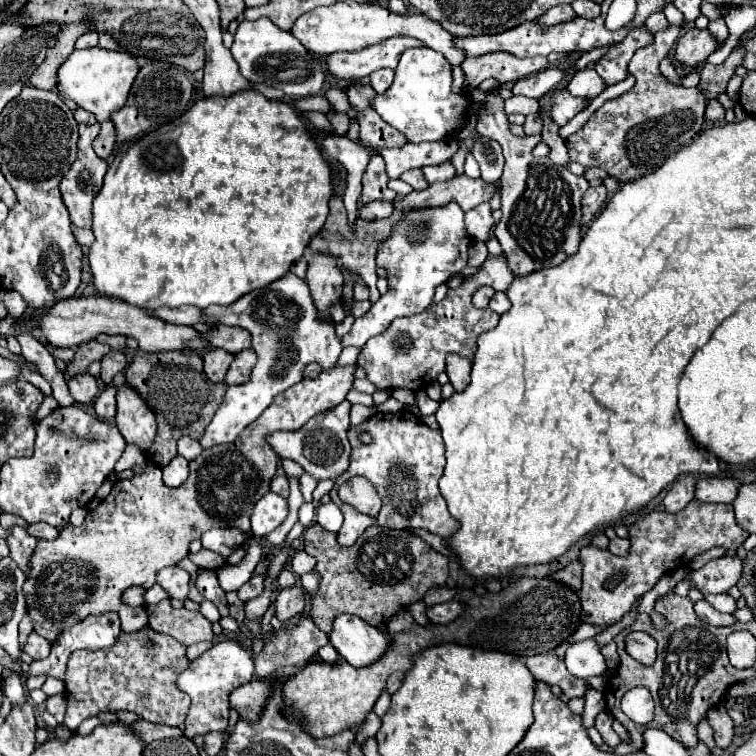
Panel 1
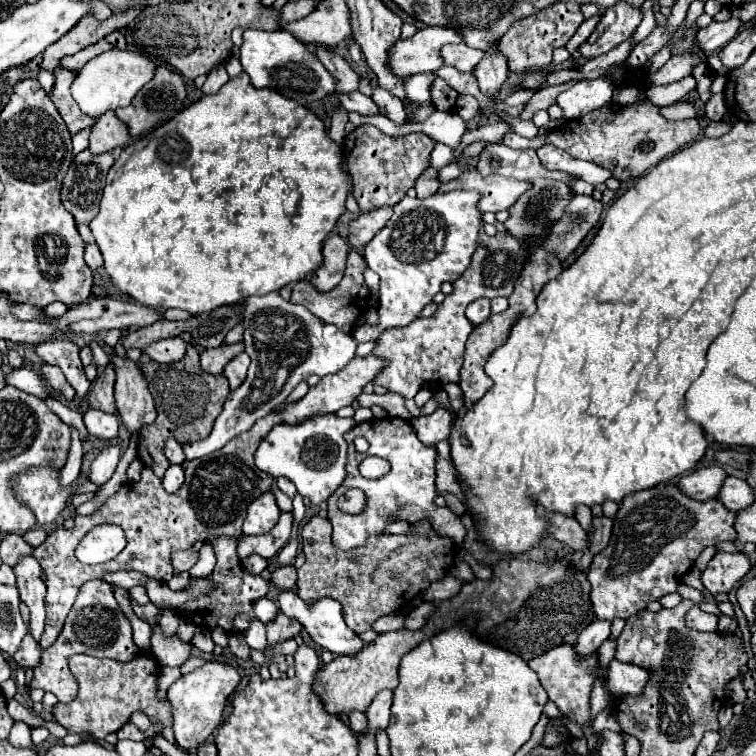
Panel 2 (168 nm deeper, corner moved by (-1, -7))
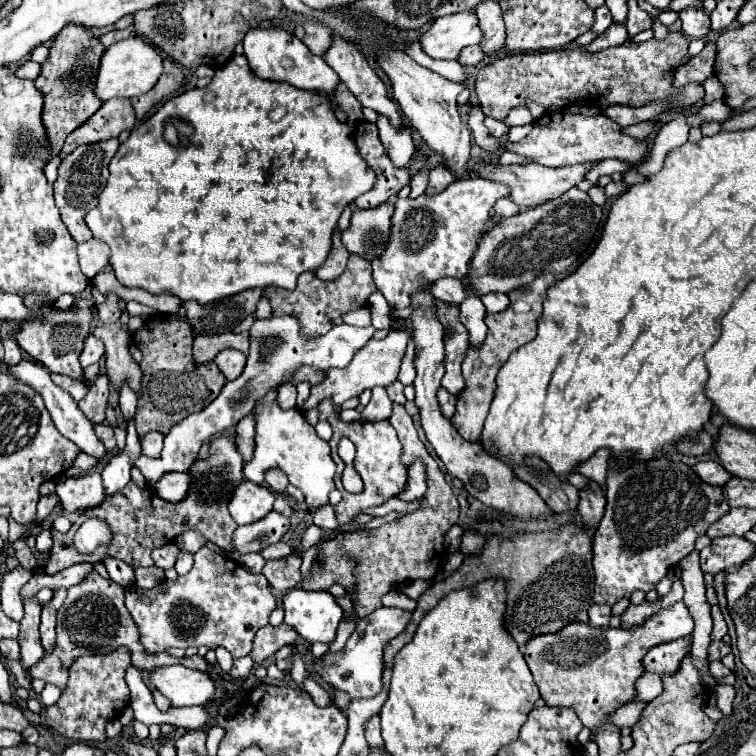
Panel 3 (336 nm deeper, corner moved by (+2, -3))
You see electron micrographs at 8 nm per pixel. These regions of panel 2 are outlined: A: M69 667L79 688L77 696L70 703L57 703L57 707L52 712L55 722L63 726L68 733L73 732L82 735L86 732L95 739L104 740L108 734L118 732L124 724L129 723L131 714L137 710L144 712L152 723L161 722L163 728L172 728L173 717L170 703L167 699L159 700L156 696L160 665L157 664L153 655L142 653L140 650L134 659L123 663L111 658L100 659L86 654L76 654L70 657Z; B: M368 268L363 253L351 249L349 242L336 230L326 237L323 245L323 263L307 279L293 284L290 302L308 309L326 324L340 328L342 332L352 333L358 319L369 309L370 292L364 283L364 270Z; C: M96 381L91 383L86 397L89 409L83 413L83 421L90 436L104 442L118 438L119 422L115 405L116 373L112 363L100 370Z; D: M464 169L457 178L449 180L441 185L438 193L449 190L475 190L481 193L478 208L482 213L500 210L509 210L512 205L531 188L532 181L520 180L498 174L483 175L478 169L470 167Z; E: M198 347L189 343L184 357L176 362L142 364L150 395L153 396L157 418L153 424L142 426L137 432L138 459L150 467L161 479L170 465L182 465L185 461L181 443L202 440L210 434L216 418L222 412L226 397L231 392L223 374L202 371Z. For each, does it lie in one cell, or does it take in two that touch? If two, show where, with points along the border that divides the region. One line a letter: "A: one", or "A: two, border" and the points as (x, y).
A: one
B: two, border (351, 249), (346, 256), (343, 276), (328, 291), (320, 291), (308, 277)
C: two, border (89, 408), (92, 407), (116, 414)
D: one
E: two, border (180, 443), (174, 437), (169, 437), (163, 443), (162, 451), (170, 464)

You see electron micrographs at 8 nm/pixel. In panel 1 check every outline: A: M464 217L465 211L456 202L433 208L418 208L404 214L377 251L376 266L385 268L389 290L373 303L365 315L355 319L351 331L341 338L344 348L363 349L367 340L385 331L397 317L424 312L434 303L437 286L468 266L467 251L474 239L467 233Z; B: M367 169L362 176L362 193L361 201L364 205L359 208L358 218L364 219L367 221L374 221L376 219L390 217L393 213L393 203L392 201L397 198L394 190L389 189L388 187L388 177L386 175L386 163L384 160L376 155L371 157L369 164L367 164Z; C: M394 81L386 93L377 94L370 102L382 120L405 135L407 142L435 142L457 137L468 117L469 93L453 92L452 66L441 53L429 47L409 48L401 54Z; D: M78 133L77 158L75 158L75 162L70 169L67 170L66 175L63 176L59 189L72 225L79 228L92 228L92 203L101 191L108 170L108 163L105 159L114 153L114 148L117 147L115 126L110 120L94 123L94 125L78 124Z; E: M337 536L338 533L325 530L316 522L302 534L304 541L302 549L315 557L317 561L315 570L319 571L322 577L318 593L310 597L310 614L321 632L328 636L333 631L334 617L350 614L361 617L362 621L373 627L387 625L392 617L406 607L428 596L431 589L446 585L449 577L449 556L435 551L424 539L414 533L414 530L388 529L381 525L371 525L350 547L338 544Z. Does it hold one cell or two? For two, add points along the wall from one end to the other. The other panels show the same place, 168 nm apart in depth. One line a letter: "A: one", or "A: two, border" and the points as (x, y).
A: one
B: two, border (391, 201), (372, 200), (364, 204)
C: one
D: two, border (99, 123), (98, 132), (92, 140), (91, 146), (94, 152), (104, 160)
E: one

